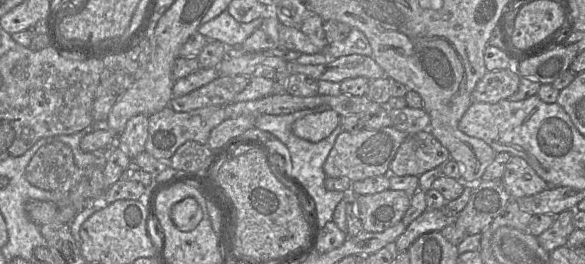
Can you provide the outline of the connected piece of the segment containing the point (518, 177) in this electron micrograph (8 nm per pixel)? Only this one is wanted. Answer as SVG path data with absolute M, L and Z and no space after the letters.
M511 156L506 163L502 182L508 194L514 199L531 196L548 188L548 183L518 156Z

